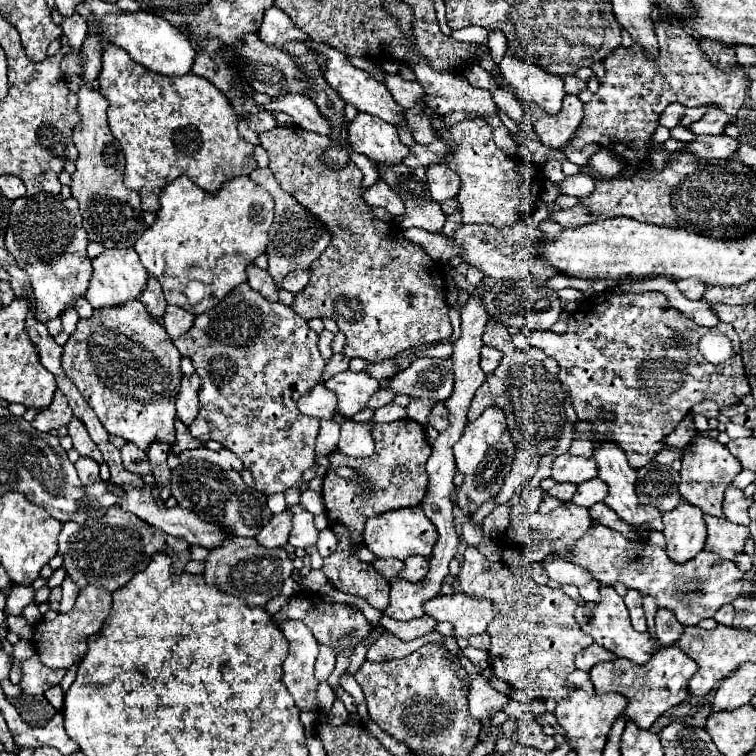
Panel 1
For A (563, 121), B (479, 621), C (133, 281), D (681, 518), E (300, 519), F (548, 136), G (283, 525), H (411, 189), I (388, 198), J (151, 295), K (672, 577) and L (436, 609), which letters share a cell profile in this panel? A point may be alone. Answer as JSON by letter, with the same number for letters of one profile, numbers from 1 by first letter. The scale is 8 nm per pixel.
{"A":1,"B":2,"C":3,"D":4,"E":5,"F":1,"G":6,"H":7,"I":8,"J":9,"K":10,"L":2}

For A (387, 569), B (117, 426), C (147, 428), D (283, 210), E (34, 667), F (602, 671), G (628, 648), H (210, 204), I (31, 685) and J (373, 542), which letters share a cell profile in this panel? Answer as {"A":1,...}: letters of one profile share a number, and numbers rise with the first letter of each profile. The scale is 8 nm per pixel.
{"A":1,"B":2,"C":2,"D":3,"E":4,"F":5,"G":6,"H":7,"I":4,"J":8}

